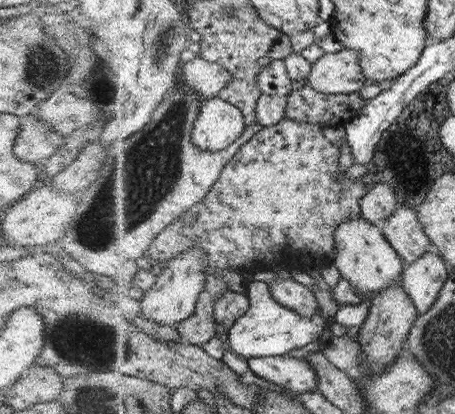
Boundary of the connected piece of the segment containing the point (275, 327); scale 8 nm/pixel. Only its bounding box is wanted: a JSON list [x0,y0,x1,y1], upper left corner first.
[229,280,327,359]

